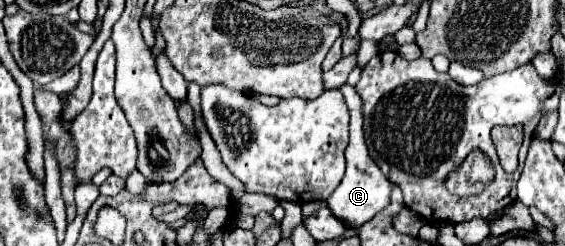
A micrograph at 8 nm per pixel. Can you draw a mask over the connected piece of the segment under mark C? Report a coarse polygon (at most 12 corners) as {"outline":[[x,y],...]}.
{"outline":[[341,86],[351,112],[347,170],[329,210],[353,230],[391,202],[395,188],[369,158],[361,96]]}

